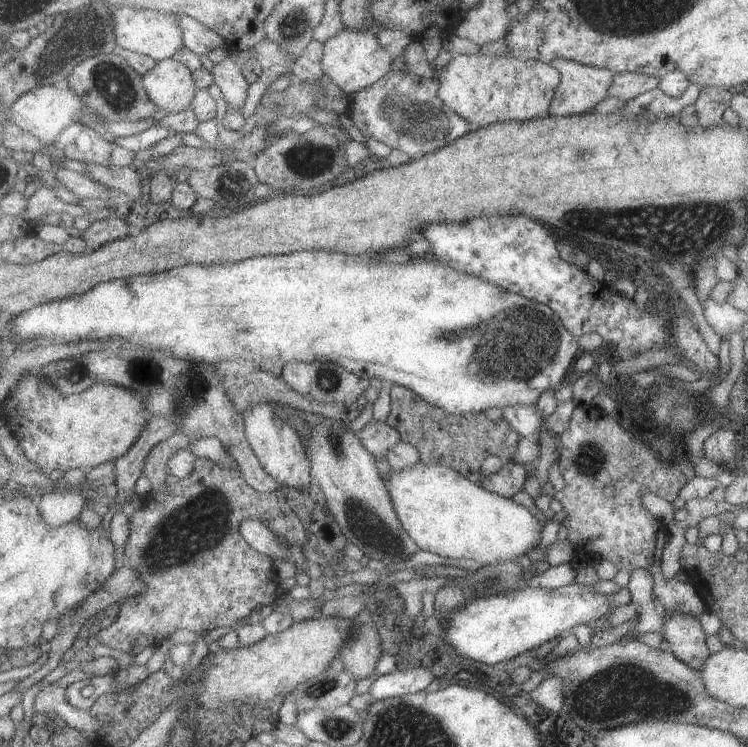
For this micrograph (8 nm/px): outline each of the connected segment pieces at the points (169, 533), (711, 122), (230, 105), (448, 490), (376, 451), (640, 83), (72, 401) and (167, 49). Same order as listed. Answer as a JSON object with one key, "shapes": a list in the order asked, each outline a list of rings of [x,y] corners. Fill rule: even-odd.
{"shapes":[[[[200,452],[189,478],[183,482],[167,482],[171,490],[166,493],[153,488],[129,511],[130,535],[125,545],[125,562],[140,574],[146,587],[138,595],[120,602],[117,620],[109,628],[96,633],[95,639],[99,643],[134,656],[147,646],[157,647],[177,630],[203,632],[221,626],[239,628],[247,625],[245,618],[249,618],[255,608],[267,605],[276,608],[275,593],[282,578],[275,572],[273,558],[248,543],[240,531],[241,523],[247,519],[259,519],[293,547],[302,547],[308,541],[305,525],[291,508],[282,488],[273,493],[260,493],[245,480],[239,465],[236,469],[221,468],[212,458]]],[[[700,87],[694,109],[703,130],[714,127],[722,120],[721,114],[730,108],[732,94],[726,88]]],[[[226,55],[223,61],[214,65],[213,73],[227,109],[241,112],[245,108],[249,92],[249,82],[245,80],[241,66],[231,56]]],[[[422,460],[415,466],[405,467],[401,470],[393,470],[391,468],[391,474],[386,480],[387,490],[390,492],[393,506],[396,508],[397,514],[400,516],[401,522],[404,524],[405,530],[413,537],[413,540],[417,541],[419,548],[427,550],[432,553],[438,554],[441,557],[445,557],[450,561],[461,563],[465,565],[489,565],[499,562],[514,562],[513,558],[525,555],[528,550],[535,548],[540,539],[540,530],[542,526],[537,519],[534,519],[531,513],[527,511],[523,506],[513,503],[513,500],[497,493],[492,493],[486,488],[483,488],[480,484],[473,483],[469,478],[463,476],[457,469],[451,468],[444,464],[425,464]]],[[[371,420],[357,432],[363,444],[377,459],[386,458],[388,450],[402,441],[400,432],[386,421]]],[[[614,73],[607,87],[605,97],[614,96],[622,101],[628,101],[645,91],[657,86],[658,78],[639,73]]],[[[42,368],[23,377],[13,396],[15,398],[11,406],[15,406],[15,416],[7,416],[7,422],[13,426],[25,456],[47,474],[51,474],[53,470],[63,472],[71,468],[88,471],[115,462],[133,448],[153,417],[148,412],[146,396],[135,389],[113,383],[99,383],[79,394],[66,397],[59,388],[55,388],[44,378]]],[[[121,6],[114,12],[118,46],[149,55],[156,61],[173,59],[181,48],[185,46],[184,30],[180,25],[180,18],[181,16],[161,11]]]]}

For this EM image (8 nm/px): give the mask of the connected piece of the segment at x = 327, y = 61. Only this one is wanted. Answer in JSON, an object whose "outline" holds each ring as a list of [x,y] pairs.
{"outline":[[[343,28],[341,32],[324,42],[322,63],[325,72],[345,97],[350,97],[354,92],[371,86],[380,78],[389,75],[393,60],[391,52],[379,44],[375,33],[369,31],[354,31]]]}

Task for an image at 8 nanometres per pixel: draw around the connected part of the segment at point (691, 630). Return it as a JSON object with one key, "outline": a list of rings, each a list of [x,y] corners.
{"outline":[[[665,613],[663,616],[661,636],[669,642],[669,651],[690,669],[701,671],[711,652],[698,619],[679,613]]]}

